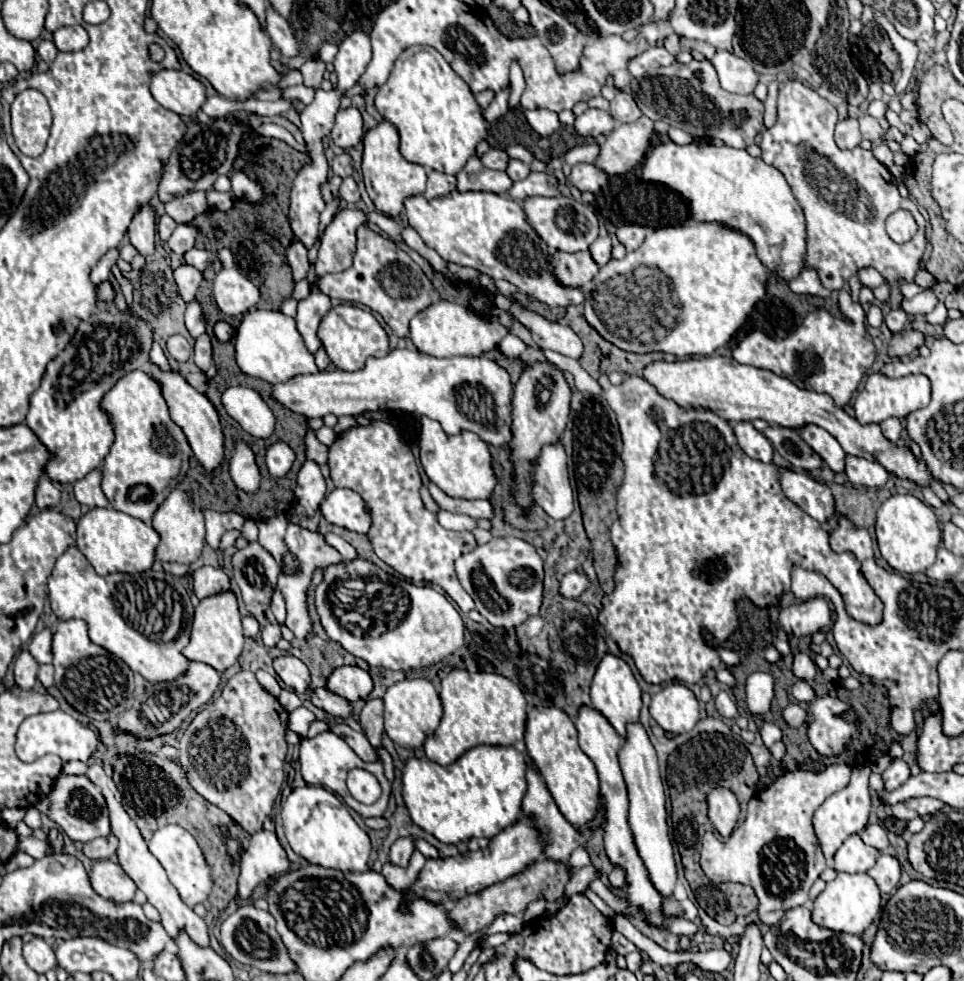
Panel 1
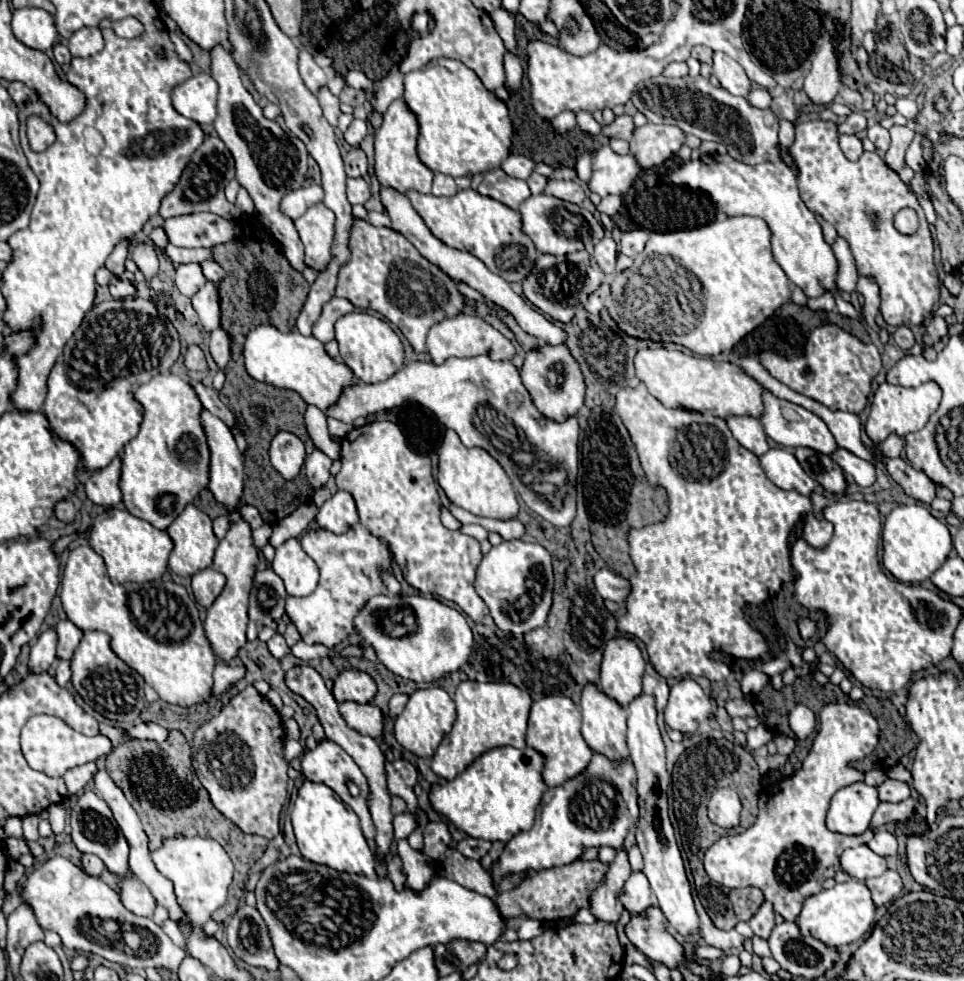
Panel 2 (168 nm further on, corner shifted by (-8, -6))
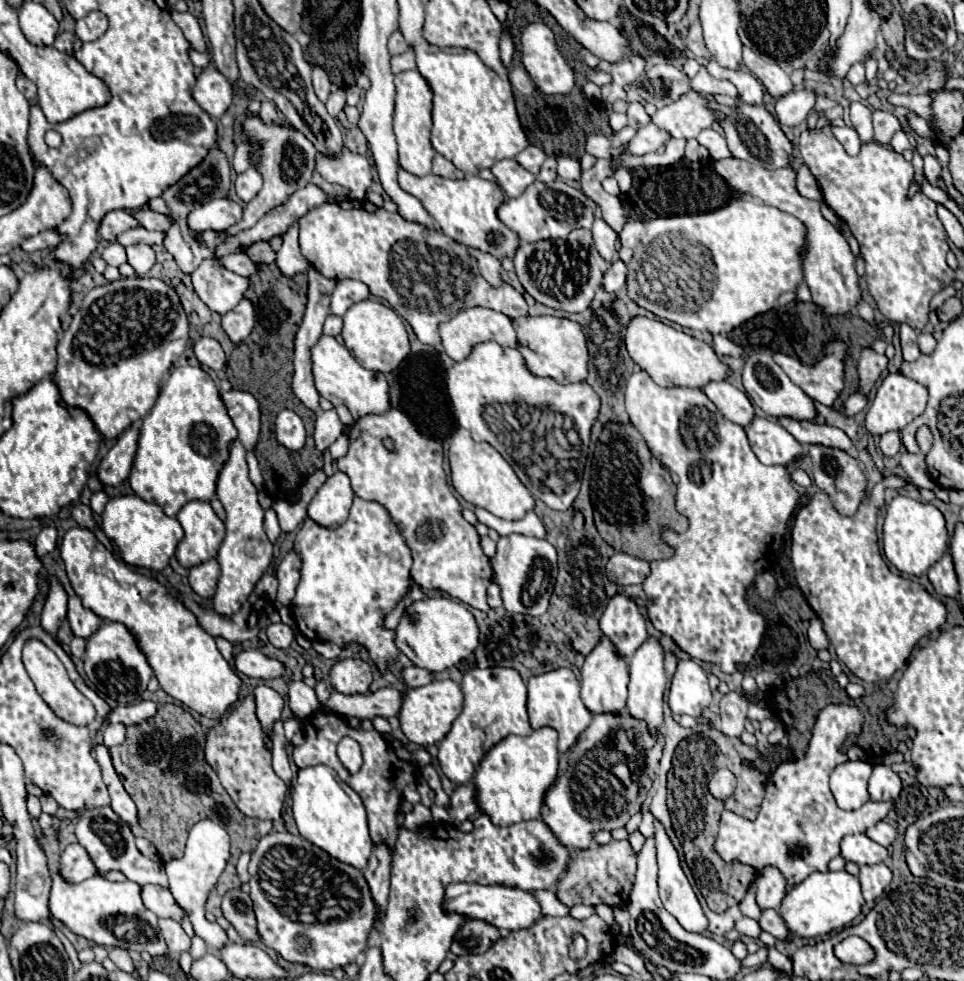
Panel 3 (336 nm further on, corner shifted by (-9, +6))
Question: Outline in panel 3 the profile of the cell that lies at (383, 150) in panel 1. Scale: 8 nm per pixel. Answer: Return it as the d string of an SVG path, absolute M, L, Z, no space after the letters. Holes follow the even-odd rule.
M417 70L401 72L395 76L395 116L393 116L393 128L397 136L399 146L399 166L413 176L427 176L431 174L431 162L435 156L435 150L429 142L429 130L431 130L431 90L423 76Z

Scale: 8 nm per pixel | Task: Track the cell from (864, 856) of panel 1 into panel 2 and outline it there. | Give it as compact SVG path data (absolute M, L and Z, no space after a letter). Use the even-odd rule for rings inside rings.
M864 844L844 850L842 868L844 868L844 872L848 872L852 878L856 878L860 882L864 882L866 878L872 878L872 876L880 876L888 870L886 868L886 858L874 854Z

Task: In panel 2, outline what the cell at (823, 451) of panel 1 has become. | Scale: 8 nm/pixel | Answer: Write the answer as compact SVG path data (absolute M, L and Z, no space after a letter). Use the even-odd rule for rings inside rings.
M762 390L762 404L764 404L764 410L762 410L762 416L760 416L760 422L764 426L764 432L768 434L768 438L772 438L776 444L784 446L784 448L798 448L798 446L808 446L820 454L832 454L838 444L834 440L834 436L830 434L828 426L824 424L822 418L818 418L816 414L812 414L810 410L802 408L802 406L796 406L788 400L782 400L782 398L776 398L770 390Z

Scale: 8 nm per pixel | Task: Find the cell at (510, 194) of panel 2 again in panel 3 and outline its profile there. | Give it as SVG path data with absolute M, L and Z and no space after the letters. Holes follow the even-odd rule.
M499 160L491 168L491 172L509 198L519 196L535 180L535 176L527 172L523 166L519 166L515 160Z

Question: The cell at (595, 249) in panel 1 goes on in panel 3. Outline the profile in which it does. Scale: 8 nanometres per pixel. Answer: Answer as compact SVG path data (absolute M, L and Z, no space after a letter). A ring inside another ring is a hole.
M597 218L593 224L593 240L595 240L595 248L599 250L599 254L605 260L611 260L615 256L617 232L609 224L605 224L605 220L601 220L601 218Z

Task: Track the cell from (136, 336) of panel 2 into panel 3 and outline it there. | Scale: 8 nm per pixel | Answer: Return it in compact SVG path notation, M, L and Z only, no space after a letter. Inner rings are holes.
M135 276L119 278L107 286L93 288L85 296L79 312L71 318L71 324L57 344L59 358L53 382L59 388L63 404L85 410L103 438L117 438L153 408L155 396L159 394L159 384L163 384L165 374L181 358L187 346L187 332L189 326L181 302L175 290L161 280Z

